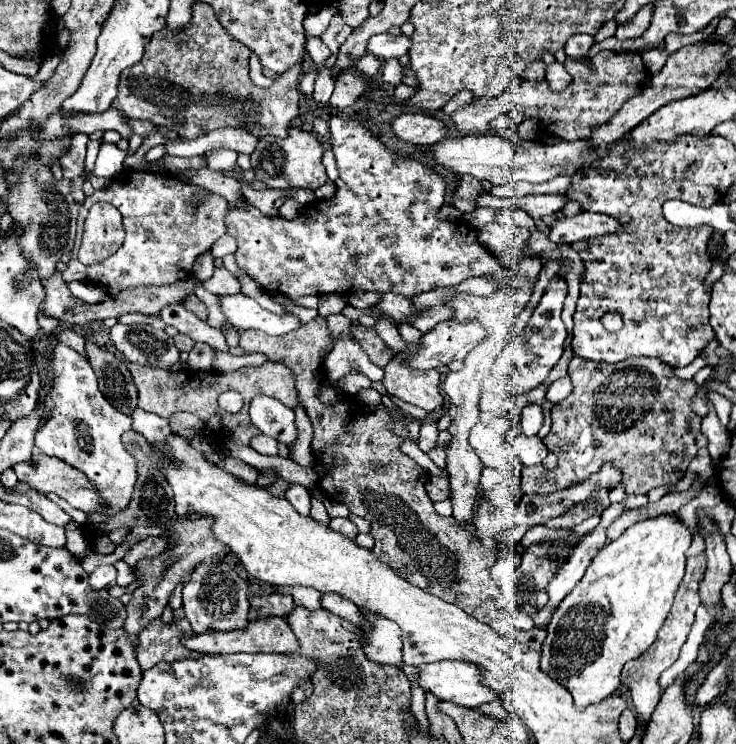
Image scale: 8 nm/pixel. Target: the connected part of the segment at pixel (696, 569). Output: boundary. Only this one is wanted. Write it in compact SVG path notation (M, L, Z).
M700 554L700 556L694 556L688 560L688 566L686 566L686 574L680 582L680 588L676 592L676 598L674 598L674 606L672 606L672 612L668 614L664 626L660 628L658 632L658 638L656 642L646 650L642 652L638 658L630 660L624 664L624 670L622 670L622 684L628 686L630 690L630 698L632 698L632 704L634 704L634 710L636 710L636 716L640 722L648 724L650 720L650 714L654 712L656 704L660 702L660 688L658 688L658 678L660 674L672 666L676 660L678 660L678 652L682 648L682 644L686 642L688 638L688 632L690 632L690 626L694 622L694 614L696 614L696 608L700 606L700 582L706 574L706 556Z

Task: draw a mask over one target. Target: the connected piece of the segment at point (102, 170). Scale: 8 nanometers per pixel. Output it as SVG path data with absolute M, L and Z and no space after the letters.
M102 144L92 174L102 178L114 178L118 172L124 170L124 160L128 156L128 150L120 150L116 144Z

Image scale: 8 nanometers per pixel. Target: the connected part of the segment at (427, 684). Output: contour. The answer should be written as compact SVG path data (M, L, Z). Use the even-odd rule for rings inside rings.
M440 660L420 666L418 684L440 700L450 700L466 708L478 708L496 700L496 692L484 686L482 670L474 662Z

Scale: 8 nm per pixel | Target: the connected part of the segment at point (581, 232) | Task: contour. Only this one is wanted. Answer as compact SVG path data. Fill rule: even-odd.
M582 212L572 218L558 218L548 238L556 244L572 244L582 238L598 238L602 234L614 234L618 230L622 230L622 224L616 218L598 212Z

